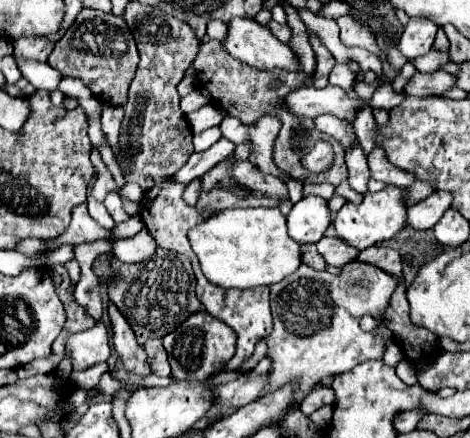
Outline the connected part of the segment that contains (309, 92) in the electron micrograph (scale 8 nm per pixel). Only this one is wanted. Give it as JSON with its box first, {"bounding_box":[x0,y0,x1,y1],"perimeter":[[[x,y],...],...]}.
{"bounding_box":[285,83,369,123],"perimeter":[[[309,83],[307,87],[295,89],[285,97],[285,109],[297,117],[315,119],[323,113],[331,113],[343,121],[345,117],[349,117],[349,123],[353,123],[357,111],[367,105],[369,105],[367,99],[351,99],[341,87],[335,85],[317,89]]]}

